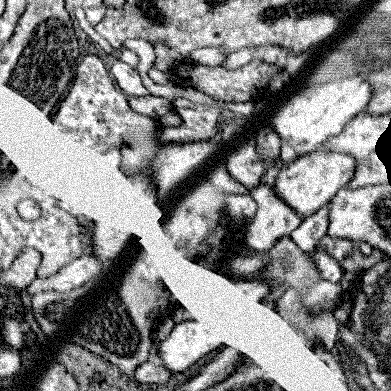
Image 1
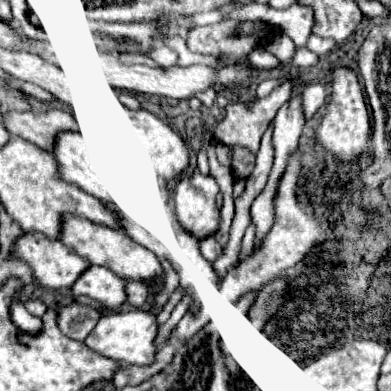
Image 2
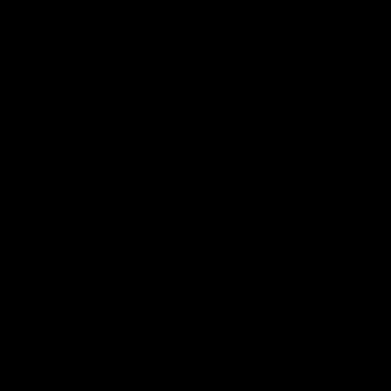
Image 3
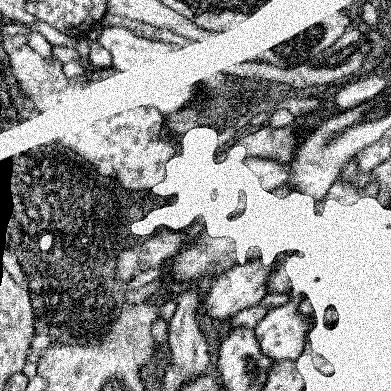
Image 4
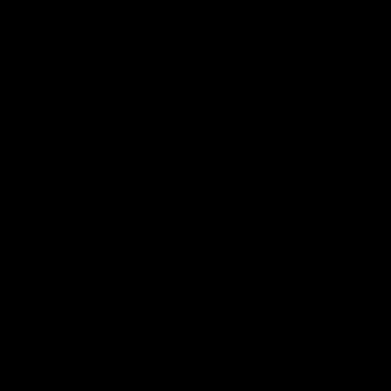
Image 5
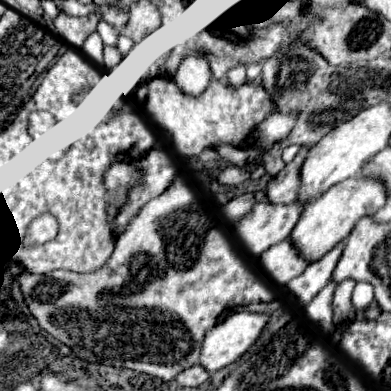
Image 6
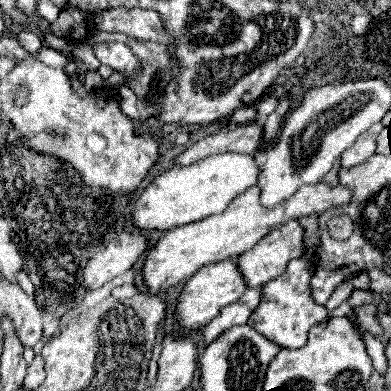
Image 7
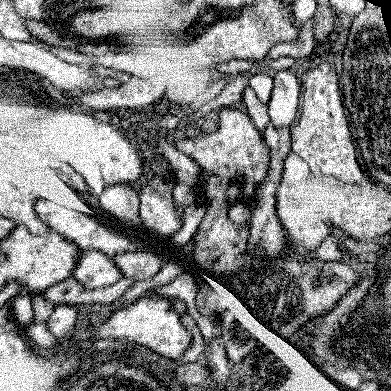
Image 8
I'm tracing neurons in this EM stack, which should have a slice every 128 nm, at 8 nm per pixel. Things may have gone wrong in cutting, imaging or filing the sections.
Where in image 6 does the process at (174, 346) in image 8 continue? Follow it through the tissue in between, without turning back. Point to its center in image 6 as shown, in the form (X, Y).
(224, 345)

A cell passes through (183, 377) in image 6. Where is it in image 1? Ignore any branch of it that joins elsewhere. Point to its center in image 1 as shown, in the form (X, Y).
(153, 373)

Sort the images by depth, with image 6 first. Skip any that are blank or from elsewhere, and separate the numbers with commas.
6, 1, 8, 2, 4, 7

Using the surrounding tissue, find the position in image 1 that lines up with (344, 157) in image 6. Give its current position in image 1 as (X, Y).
(339, 114)

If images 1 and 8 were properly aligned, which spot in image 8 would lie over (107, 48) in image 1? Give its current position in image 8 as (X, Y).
(305, 42)

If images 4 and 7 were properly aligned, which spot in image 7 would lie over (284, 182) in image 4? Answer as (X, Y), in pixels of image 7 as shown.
(279, 172)

